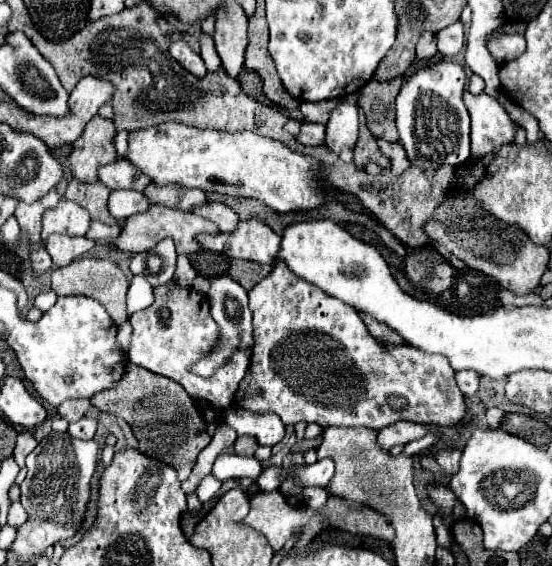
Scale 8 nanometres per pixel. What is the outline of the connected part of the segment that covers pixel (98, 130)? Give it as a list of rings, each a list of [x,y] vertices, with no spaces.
[[[93,116],[83,134],[75,140],[75,148],[69,154],[69,168],[73,176],[85,184],[99,182],[99,166],[117,160],[115,150],[115,126],[111,120]]]

